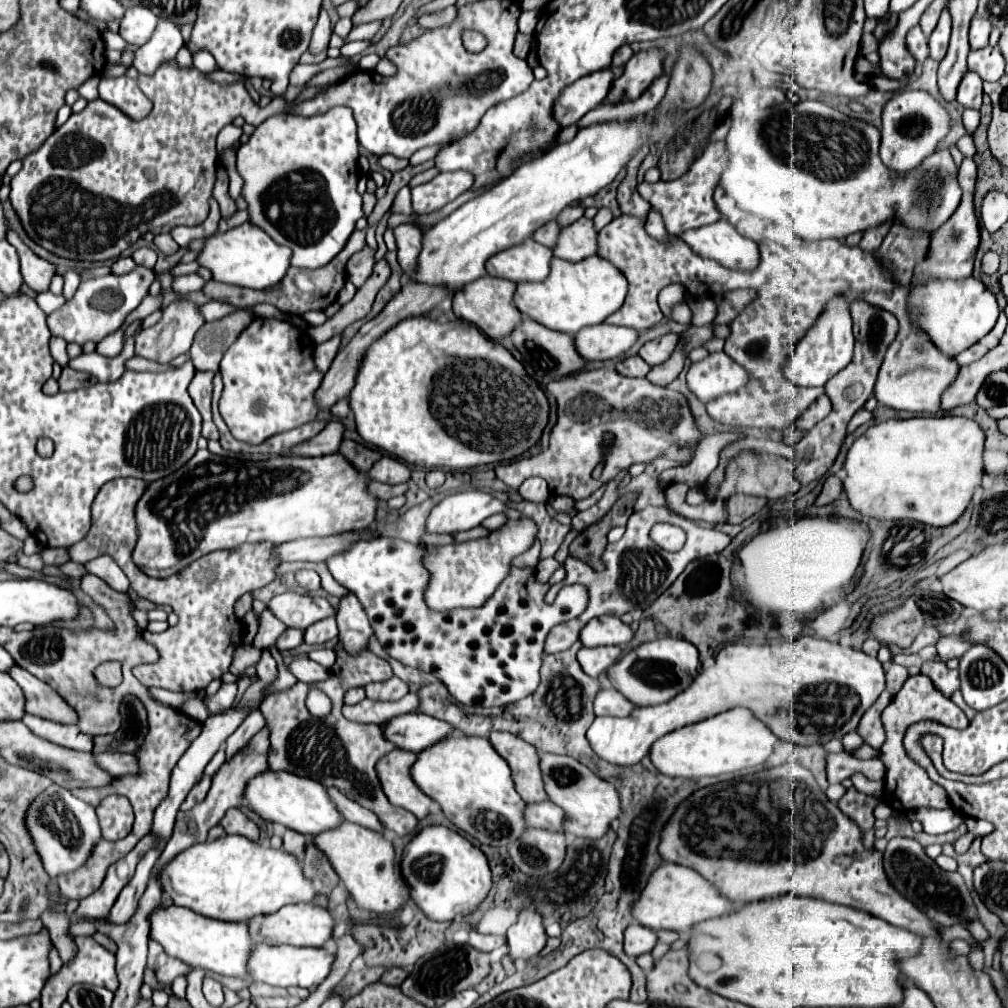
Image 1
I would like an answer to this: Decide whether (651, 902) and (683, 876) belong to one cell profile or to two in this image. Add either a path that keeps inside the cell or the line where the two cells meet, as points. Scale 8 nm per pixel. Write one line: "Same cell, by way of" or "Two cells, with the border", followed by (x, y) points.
Same cell, by way of (674, 894)

